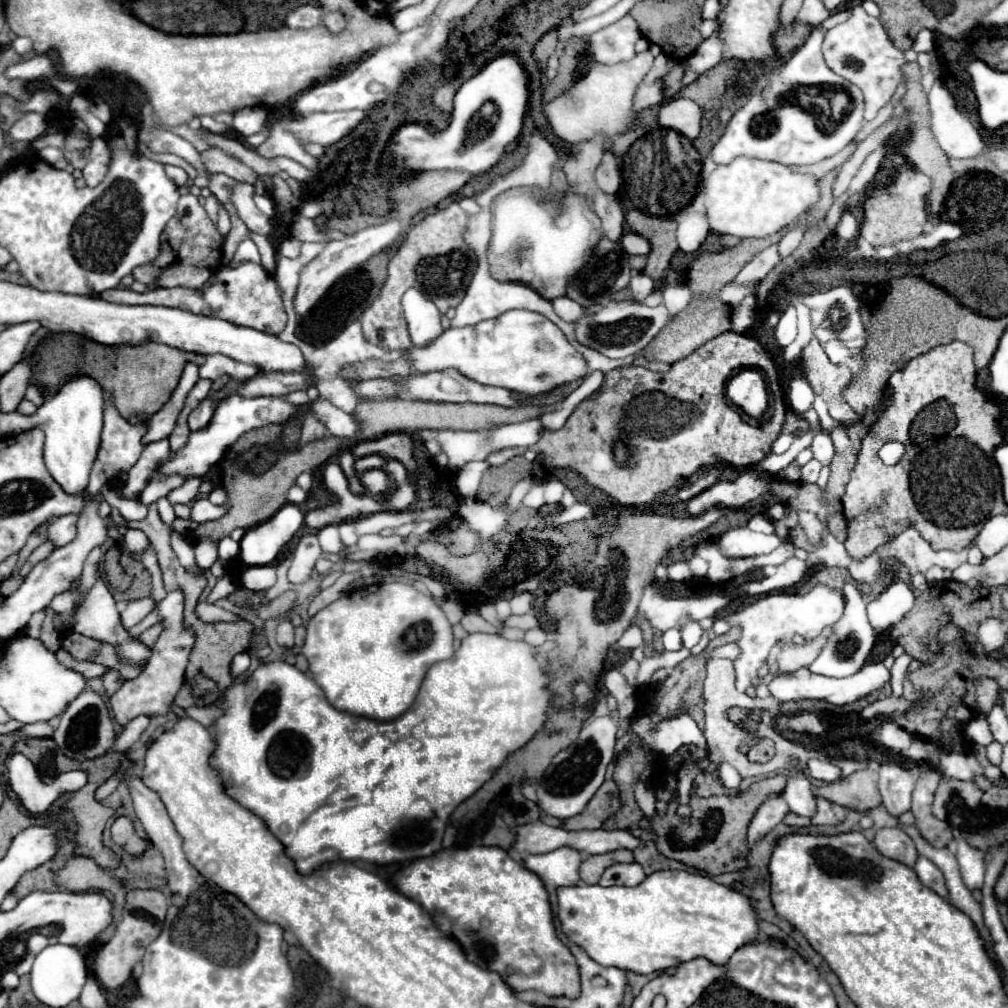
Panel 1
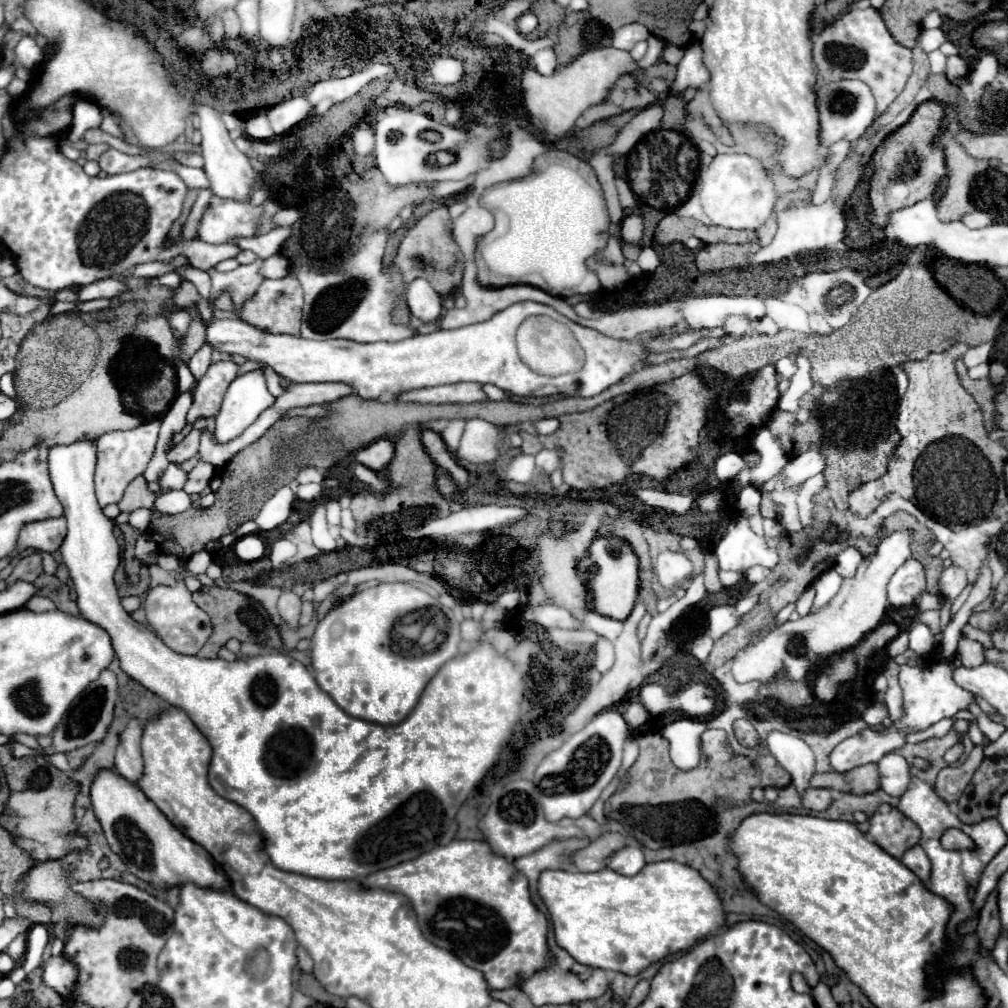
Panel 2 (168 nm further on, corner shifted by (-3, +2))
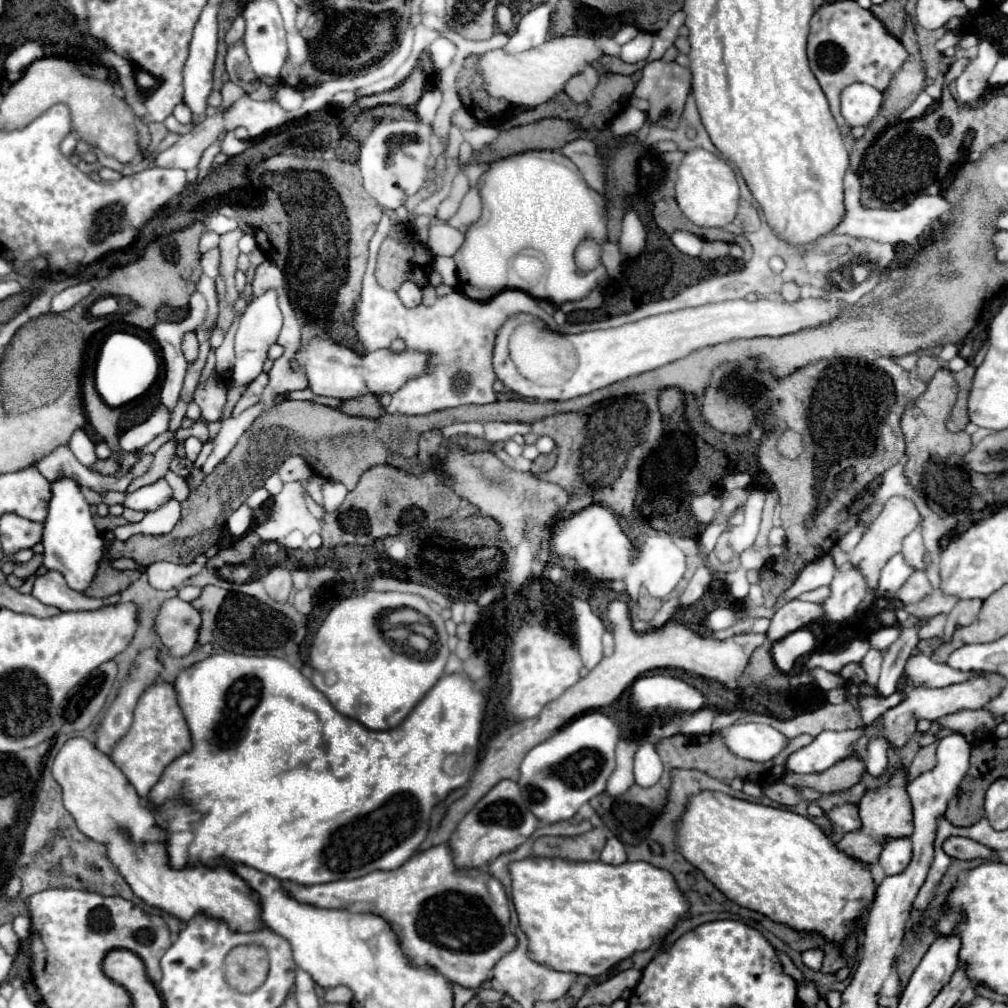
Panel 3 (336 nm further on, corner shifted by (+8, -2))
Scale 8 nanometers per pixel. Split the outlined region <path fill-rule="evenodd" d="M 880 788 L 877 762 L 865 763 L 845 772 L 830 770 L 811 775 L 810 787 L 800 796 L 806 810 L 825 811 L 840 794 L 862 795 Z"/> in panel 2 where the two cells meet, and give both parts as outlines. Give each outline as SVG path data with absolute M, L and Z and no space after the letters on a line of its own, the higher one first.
M865 763L845 772L815 772L811 775L810 787L832 789L840 794L872 793L880 788L878 764Z
M807 787L806 791L800 796L802 807L806 810L825 811L832 804L832 800L839 796L839 792L827 788Z

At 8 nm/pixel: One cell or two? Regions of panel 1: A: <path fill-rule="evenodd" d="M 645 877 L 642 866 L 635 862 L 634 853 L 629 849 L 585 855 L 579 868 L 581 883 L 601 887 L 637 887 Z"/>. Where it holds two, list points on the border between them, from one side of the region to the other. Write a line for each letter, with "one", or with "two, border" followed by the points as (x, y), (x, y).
A: two, border (634, 862), (611, 864), (602, 873), (598, 884)

